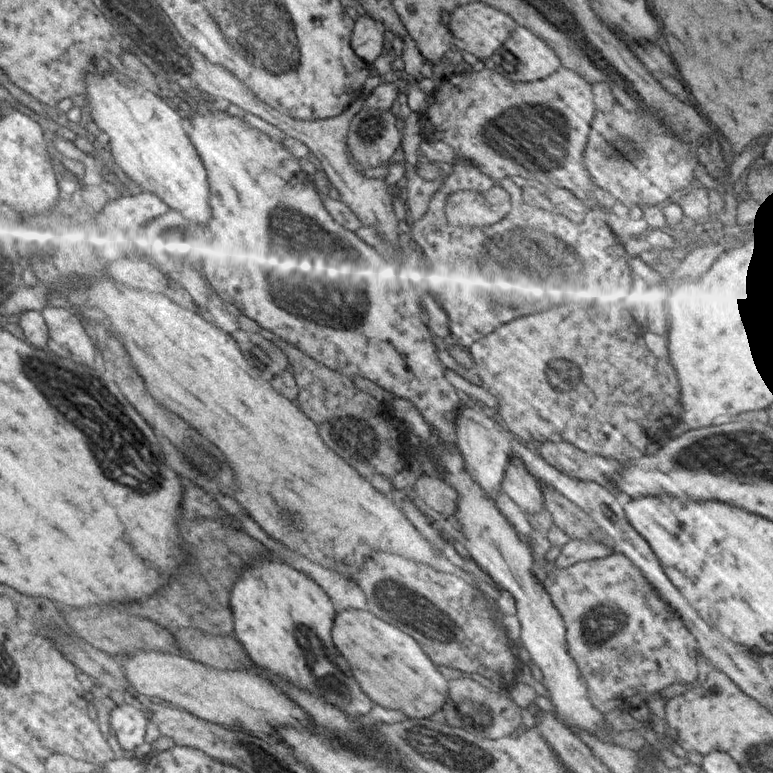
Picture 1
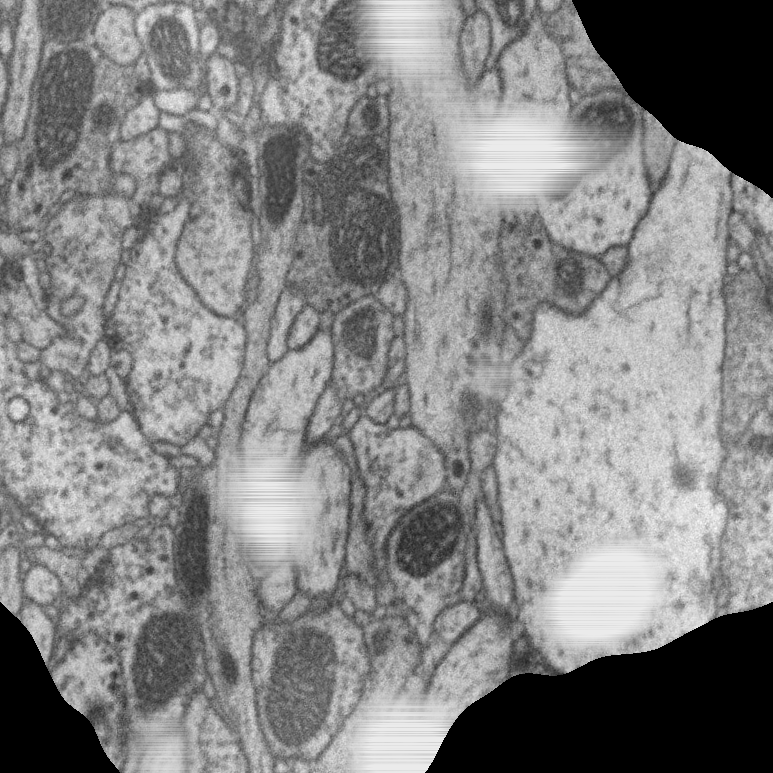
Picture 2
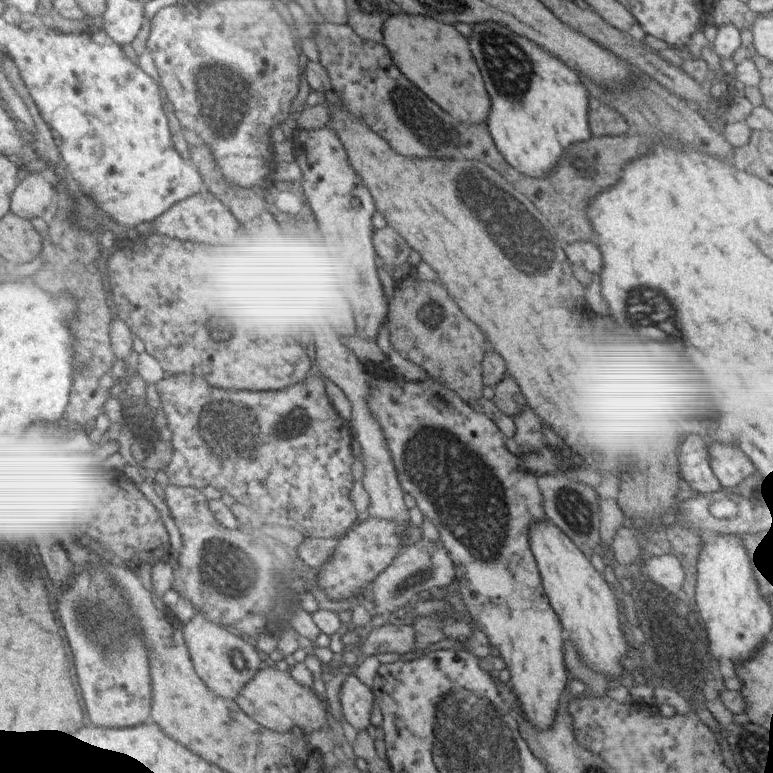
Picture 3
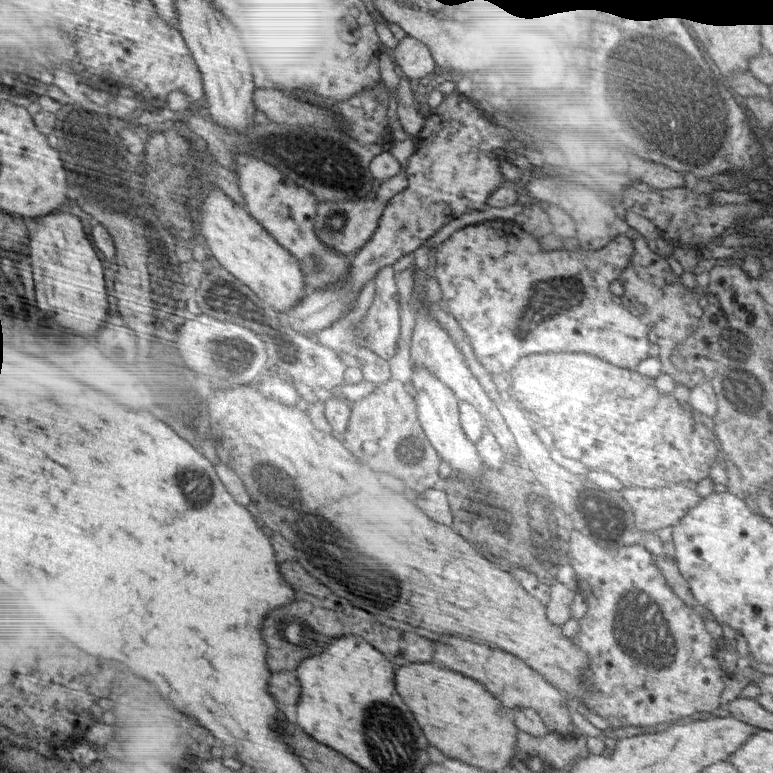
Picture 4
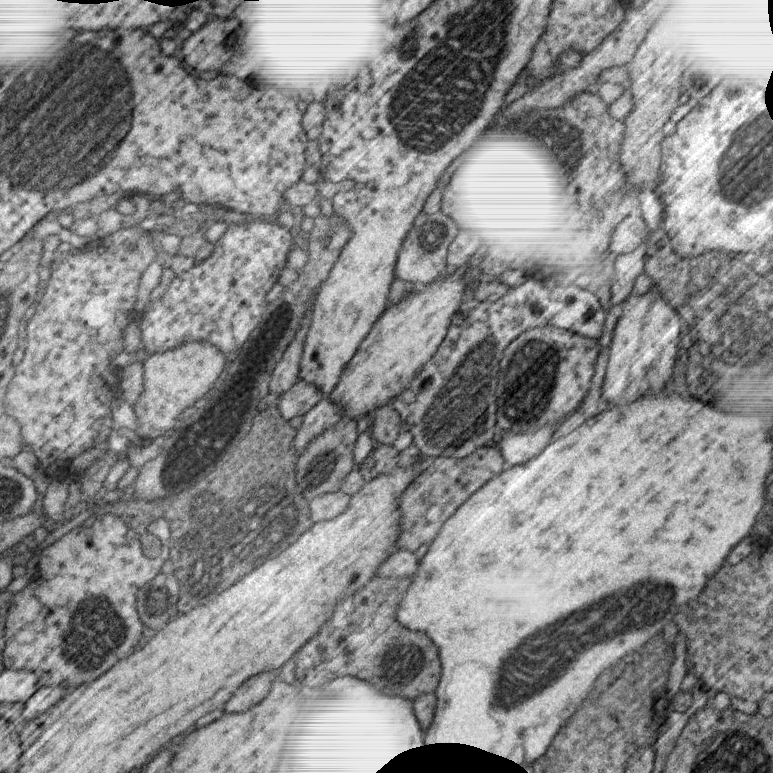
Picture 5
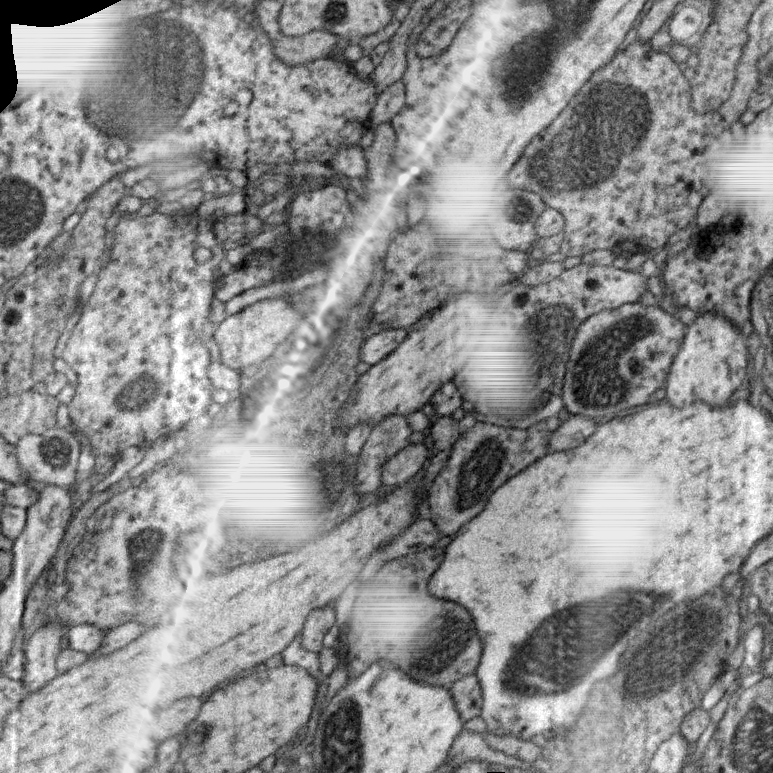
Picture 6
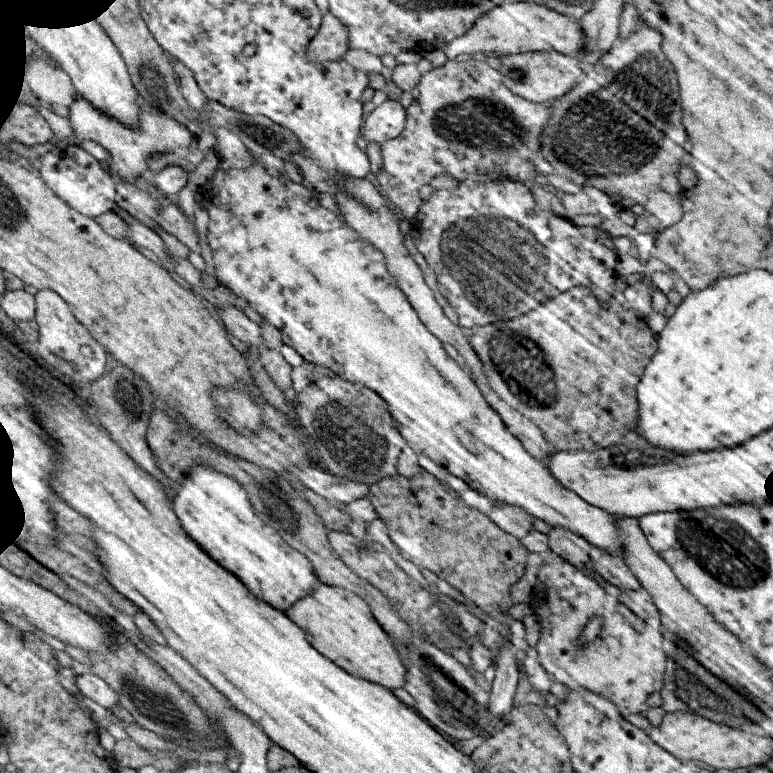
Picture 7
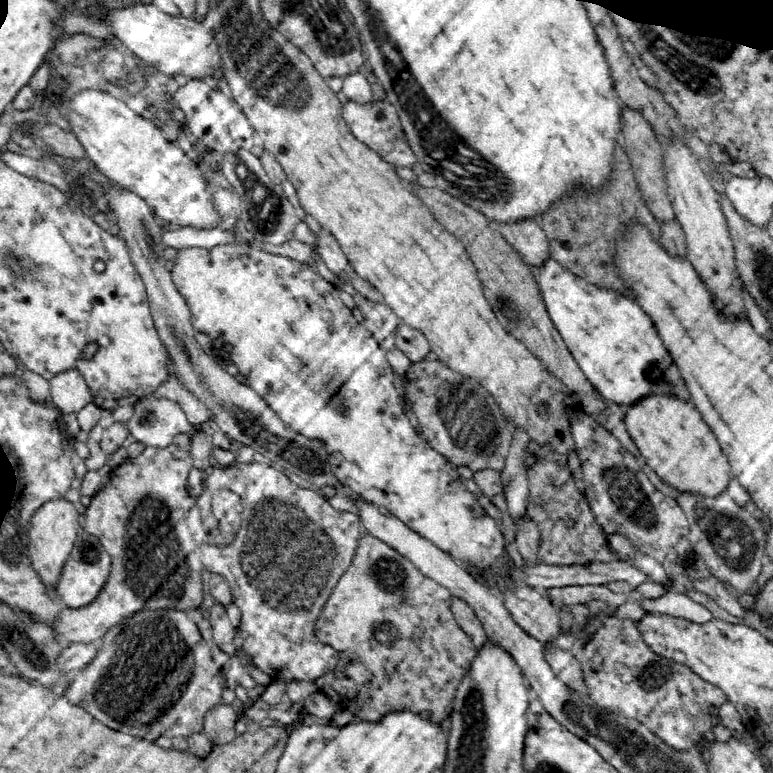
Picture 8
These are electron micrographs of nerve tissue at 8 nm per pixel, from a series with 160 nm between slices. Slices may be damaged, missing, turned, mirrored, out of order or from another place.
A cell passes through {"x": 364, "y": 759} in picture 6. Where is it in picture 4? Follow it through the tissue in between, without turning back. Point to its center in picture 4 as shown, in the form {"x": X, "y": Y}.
{"x": 348, "y": 701}

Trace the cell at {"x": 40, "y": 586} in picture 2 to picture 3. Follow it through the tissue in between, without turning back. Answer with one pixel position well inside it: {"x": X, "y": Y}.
{"x": 356, "y": 700}

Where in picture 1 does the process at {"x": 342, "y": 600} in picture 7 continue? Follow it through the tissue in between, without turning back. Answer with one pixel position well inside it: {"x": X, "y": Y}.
{"x": 395, "y": 672}

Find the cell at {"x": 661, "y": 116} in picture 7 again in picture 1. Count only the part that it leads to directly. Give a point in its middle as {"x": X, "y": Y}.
{"x": 634, "y": 157}

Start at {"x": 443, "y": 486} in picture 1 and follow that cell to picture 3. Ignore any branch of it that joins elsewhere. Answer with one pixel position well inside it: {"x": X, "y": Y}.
{"x": 391, "y": 248}

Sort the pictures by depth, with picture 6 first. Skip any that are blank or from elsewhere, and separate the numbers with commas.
6, 5, 2, 4, 3, 1, 8, 7

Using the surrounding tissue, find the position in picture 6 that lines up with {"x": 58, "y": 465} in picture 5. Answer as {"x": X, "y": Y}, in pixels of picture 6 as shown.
{"x": 114, "y": 425}

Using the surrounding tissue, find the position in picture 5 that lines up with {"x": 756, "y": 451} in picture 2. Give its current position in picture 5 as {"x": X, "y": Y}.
{"x": 673, "y": 675}

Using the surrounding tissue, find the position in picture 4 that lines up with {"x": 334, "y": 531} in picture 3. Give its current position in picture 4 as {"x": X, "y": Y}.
{"x": 456, "y": 225}

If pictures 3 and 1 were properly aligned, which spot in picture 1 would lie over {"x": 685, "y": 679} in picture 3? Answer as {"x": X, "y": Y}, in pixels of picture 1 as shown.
{"x": 58, "y": 127}

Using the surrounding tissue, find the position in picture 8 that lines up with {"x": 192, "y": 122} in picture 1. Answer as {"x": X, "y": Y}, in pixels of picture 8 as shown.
{"x": 158, "y": 231}

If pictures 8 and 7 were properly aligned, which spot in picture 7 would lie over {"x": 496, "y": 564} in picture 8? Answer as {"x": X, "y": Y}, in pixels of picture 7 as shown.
{"x": 500, "y": 475}

